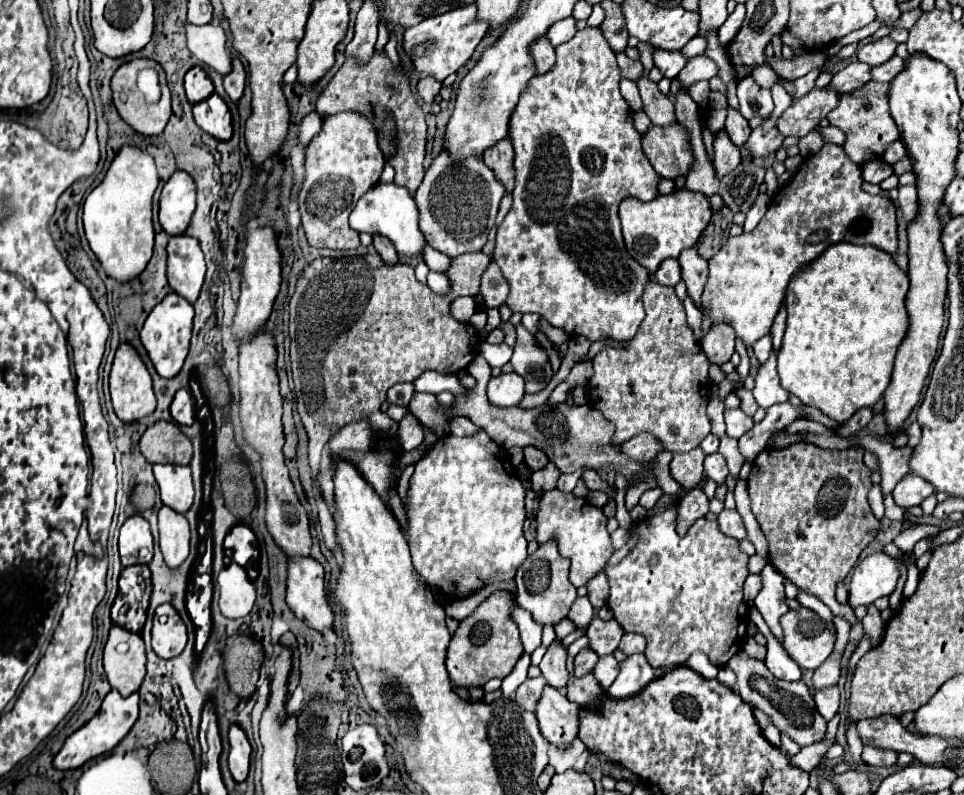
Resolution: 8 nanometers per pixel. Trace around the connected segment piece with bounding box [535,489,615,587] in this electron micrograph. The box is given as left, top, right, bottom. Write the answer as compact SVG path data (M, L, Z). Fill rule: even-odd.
M553 489L541 497L541 507L537 513L537 541L545 543L551 537L559 543L559 553L563 557L571 559L571 583L575 587L587 585L589 579L593 579L597 573L603 571L609 557L613 555L611 537L607 531L607 517L601 509L581 503L573 493L561 493L559 489Z

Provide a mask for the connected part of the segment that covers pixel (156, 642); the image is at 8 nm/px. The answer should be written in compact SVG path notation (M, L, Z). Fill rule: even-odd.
M167 603L161 605L159 611L161 611L161 615L167 617L167 621L161 625L161 621L159 621L161 615L153 617L151 645L153 645L153 651L161 659L173 659L173 657L177 657L185 649L187 627L181 621L181 617L175 611L171 611L171 607ZM163 607L167 607L167 609L163 609Z

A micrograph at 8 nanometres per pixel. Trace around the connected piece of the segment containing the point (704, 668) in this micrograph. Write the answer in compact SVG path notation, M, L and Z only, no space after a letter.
M691 653L689 661L685 661L683 667L689 667L705 677L717 677L717 671L719 671L715 665L711 665L711 661L705 657L705 653Z

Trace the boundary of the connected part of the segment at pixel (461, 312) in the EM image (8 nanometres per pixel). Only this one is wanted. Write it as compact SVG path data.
M459 297L451 305L451 315L459 321L469 321L475 313L475 301L471 297Z

